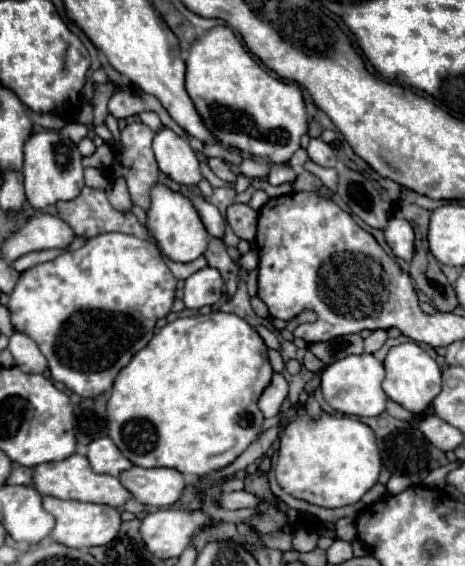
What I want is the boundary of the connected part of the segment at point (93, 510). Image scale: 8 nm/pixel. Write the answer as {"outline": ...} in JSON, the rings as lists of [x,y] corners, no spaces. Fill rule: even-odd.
{"outline":[[[44,496],[42,504],[56,518],[56,526],[54,526],[50,538],[58,544],[64,544],[70,548],[104,546],[106,542],[112,542],[120,530],[120,512],[112,506],[78,502],[78,500],[60,500],[54,496]]]}

